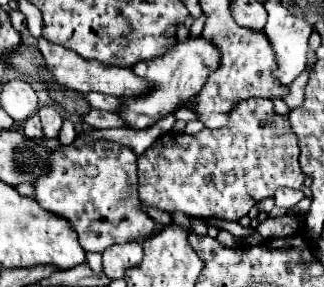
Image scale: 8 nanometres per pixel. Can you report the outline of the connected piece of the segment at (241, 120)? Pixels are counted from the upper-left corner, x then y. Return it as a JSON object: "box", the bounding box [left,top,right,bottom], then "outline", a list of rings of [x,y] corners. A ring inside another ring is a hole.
{"box":[137,98,303,222],"outline":[[[249,98],[231,110],[229,124],[219,130],[203,128],[199,134],[167,132],[159,136],[137,160],[139,198],[165,212],[179,210],[189,216],[219,216],[237,222],[277,188],[301,188],[303,172],[297,158],[297,136],[289,122],[275,114],[271,100]]]}

